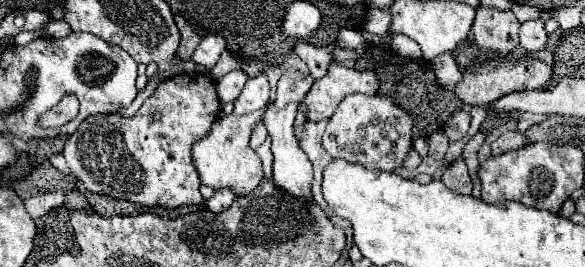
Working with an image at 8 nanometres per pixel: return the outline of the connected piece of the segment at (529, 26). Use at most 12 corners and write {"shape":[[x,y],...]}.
{"shape":[[528,21],[520,27],[520,45],[538,51],[546,45],[544,21]]}

